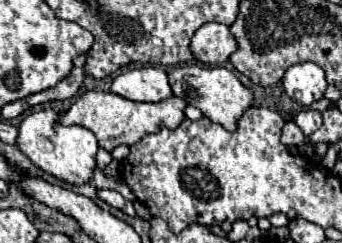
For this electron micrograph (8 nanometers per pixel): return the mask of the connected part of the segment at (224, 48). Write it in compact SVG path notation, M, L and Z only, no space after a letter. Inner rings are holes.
M205 23L191 39L191 51L195 59L205 65L221 65L235 53L237 41L223 23Z

